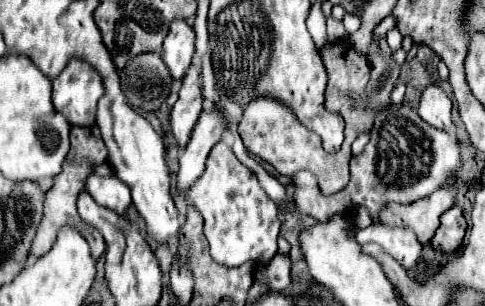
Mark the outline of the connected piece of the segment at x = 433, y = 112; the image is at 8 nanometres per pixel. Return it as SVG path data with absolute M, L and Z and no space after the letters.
M429 85L421 93L421 103L419 103L419 115L423 121L429 125L449 131L453 121L451 121L451 99L439 85Z

